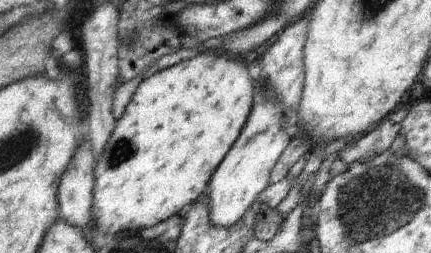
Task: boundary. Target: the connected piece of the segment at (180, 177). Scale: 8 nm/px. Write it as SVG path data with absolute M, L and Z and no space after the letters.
M220 49L207 50L187 61L154 73L138 85L95 168L92 216L108 237L134 229L149 229L180 215L203 195L217 168L240 138L253 110L255 80L247 66Z

